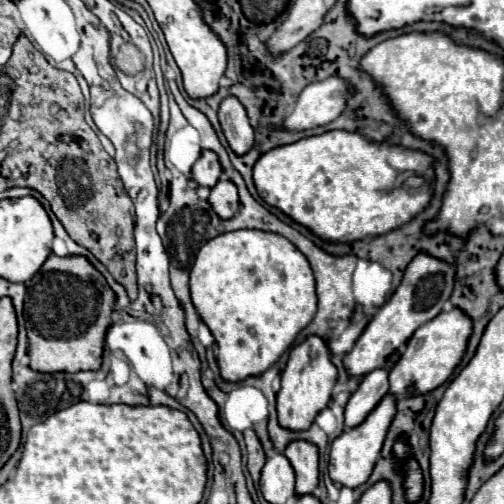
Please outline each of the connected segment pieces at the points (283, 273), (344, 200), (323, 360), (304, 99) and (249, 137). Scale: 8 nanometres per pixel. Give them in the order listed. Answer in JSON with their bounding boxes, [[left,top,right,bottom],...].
[[190,230,316,382],[254,130,434,244],[276,336,336,432],[282,78,350,132],[218,96,254,156]]

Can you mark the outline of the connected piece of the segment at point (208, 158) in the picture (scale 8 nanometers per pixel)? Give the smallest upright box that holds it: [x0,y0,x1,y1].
[192,152,222,188]

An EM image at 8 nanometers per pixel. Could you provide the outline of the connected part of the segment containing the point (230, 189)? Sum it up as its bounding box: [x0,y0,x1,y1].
[208,180,240,220]

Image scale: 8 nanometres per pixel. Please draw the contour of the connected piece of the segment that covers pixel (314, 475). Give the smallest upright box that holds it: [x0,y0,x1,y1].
[284,440,318,496]

